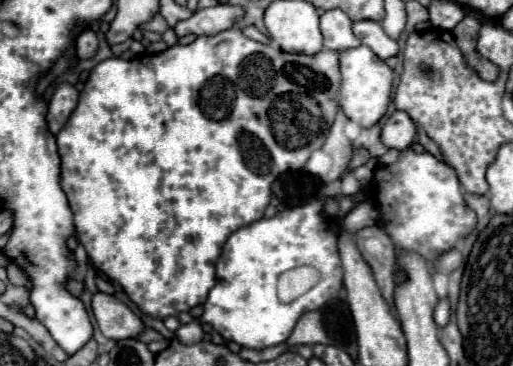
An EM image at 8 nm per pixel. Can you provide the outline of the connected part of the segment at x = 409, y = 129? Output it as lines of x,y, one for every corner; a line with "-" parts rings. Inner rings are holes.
395,111
381,129
381,141
389,149
407,149
415,139
415,123
405,111

